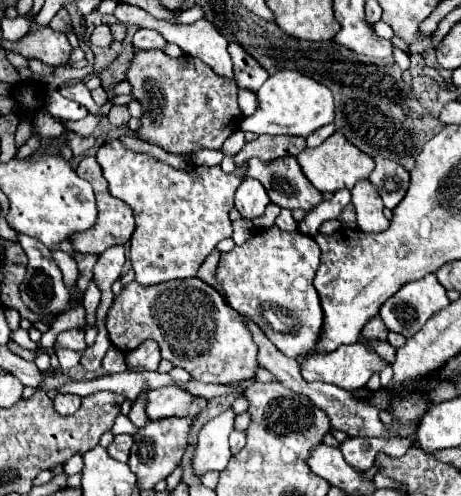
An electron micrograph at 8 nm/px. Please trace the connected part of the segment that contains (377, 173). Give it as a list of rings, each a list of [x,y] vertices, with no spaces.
[[[376,156],[374,162],[376,162],[376,168],[370,174],[370,182],[376,186],[380,198],[384,200],[384,206],[396,208],[400,200],[404,198],[410,184],[408,170],[404,170],[394,160],[386,160],[380,156]]]

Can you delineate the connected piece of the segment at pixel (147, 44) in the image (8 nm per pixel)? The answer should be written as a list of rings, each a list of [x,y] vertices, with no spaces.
[[[138,30],[132,38],[134,48],[166,48],[166,38],[156,30]]]

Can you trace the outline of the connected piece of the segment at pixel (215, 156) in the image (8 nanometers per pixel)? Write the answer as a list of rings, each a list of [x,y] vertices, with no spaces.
[[[200,150],[192,156],[192,162],[196,166],[218,166],[224,160],[224,152],[220,150]]]

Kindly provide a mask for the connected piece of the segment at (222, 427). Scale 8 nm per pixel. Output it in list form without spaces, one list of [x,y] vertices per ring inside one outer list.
[[[230,406],[228,410],[224,410],[216,418],[210,418],[202,426],[198,434],[196,454],[192,460],[196,476],[202,476],[208,470],[218,470],[218,472],[224,470],[224,466],[232,456],[228,436],[234,430],[234,420],[236,420],[236,414]]]

